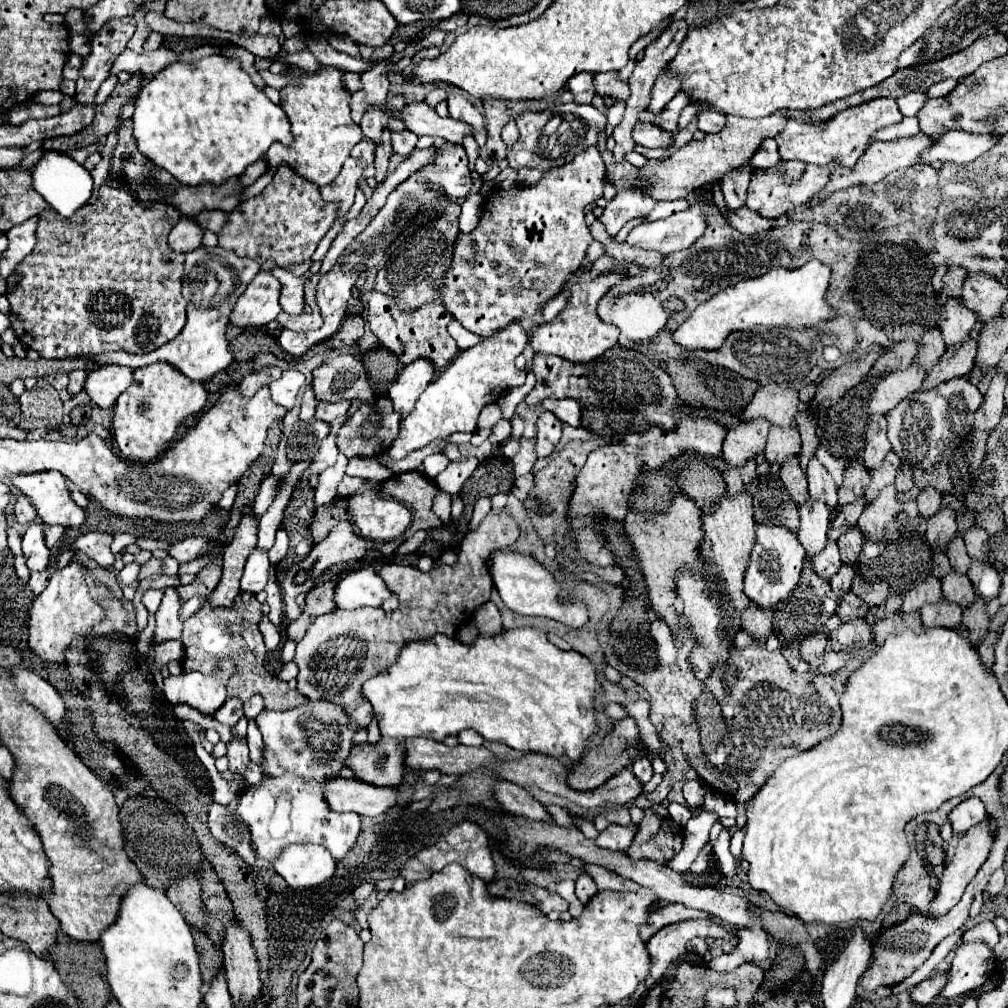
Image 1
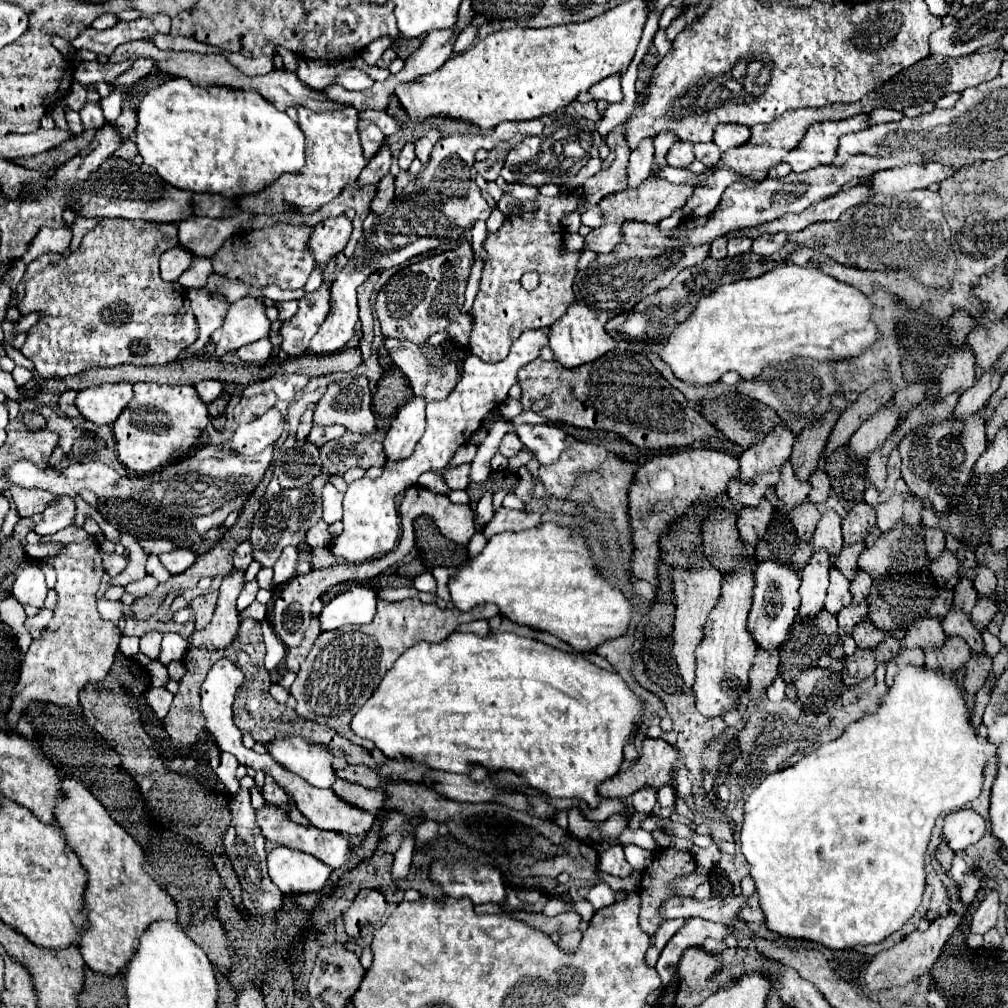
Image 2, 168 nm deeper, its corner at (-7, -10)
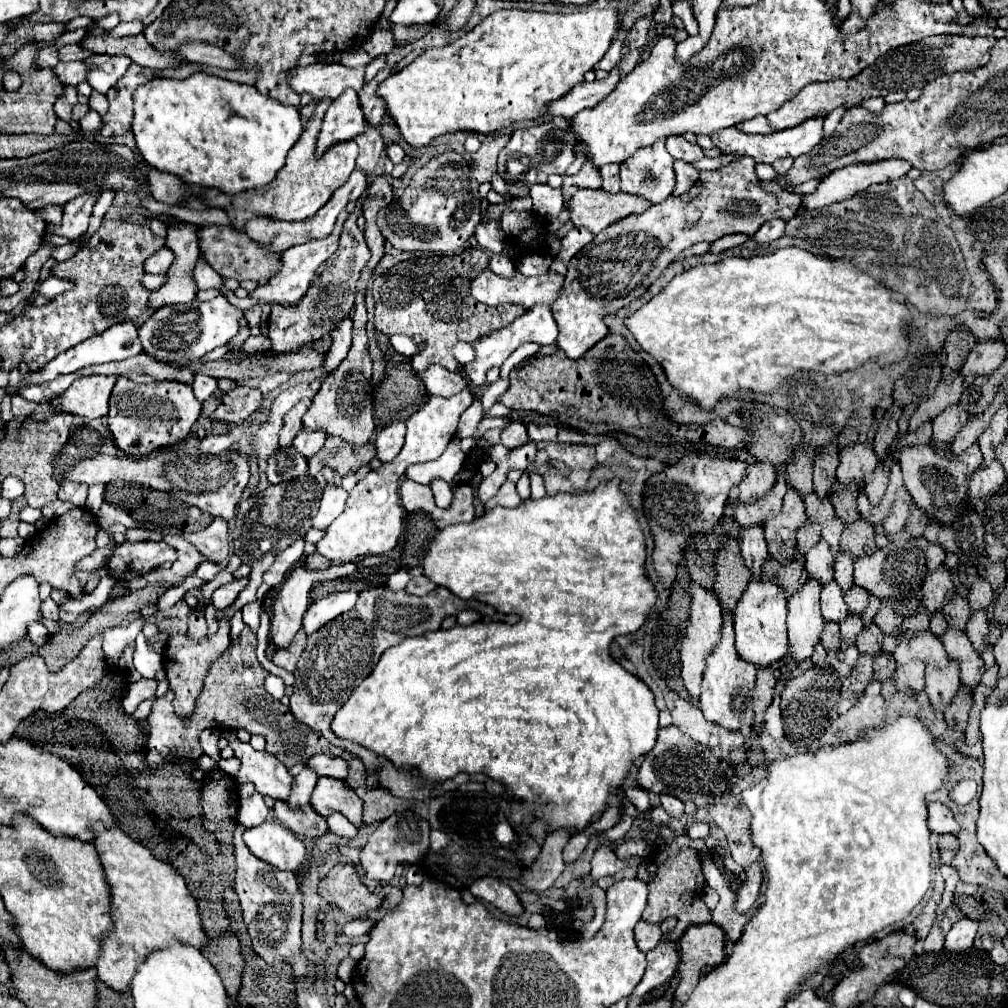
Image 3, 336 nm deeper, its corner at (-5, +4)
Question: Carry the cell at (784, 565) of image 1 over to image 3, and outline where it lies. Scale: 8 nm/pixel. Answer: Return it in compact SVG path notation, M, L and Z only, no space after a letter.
M751 576L735 608L735 646L739 656L755 666L771 666L787 654L787 592L771 576Z

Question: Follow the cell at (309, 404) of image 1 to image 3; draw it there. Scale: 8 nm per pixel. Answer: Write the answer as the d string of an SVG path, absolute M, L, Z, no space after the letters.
M305 402L295 404L295 406L287 412L287 416L285 416L285 424L283 424L283 430L281 430L281 434L279 434L279 444L281 444L281 446L289 446L289 444L293 442L295 434L301 430L301 418L303 418L305 412L307 412Z

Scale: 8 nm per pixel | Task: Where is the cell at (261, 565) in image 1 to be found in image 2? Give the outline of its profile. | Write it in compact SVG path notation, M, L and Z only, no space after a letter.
M253 580L253 582L247 582L245 584L245 588L243 588L243 592L241 592L241 596L237 598L237 609L239 612L245 608L245 606L249 606L253 600L255 600L255 596L257 596L257 592L259 592L259 586L257 586L257 580Z

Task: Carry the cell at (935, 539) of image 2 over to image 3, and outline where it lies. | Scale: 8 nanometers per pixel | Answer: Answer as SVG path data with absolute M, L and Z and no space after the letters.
M929 542L927 550L925 550L925 558L927 558L927 568L935 570L939 564L945 562L945 552L937 542Z

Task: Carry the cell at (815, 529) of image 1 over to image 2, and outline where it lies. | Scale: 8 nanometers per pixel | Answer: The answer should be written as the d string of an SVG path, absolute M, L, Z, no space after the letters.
M817 550L801 572L799 622L809 622L823 610L823 600L829 586L829 568L829 554L825 550Z

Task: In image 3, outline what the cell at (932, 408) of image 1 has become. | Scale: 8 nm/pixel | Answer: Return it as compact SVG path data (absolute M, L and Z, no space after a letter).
M931 442L927 446L903 448L899 454L905 488L913 496L913 502L941 524L955 522L957 508L969 490L971 474L979 468L981 460L983 456L977 442L971 444L963 454L951 454L951 446L931 446Z

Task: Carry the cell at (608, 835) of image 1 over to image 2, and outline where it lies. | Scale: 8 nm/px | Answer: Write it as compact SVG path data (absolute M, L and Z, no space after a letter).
M619 844L609 846L601 856L599 856L599 870L607 872L611 876L619 876L619 878L627 878L633 874L631 864L625 860L623 848Z

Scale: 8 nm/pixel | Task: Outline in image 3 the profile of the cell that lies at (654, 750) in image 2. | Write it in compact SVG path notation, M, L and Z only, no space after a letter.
M675 726L659 728L657 744L645 754L641 766L637 768L635 782L641 788L657 794L671 794L683 802L693 800L697 806L709 804L711 798L727 790L727 782L719 770L719 760L715 758L715 754L693 742Z

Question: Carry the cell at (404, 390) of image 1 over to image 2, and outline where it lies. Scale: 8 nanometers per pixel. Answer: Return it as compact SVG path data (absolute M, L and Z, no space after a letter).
M413 396L401 412L397 412L393 426L389 428L383 450L387 460L405 460L413 454L417 440L425 430L425 400Z

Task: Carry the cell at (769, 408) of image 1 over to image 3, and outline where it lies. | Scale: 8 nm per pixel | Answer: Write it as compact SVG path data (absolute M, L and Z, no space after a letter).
M767 462L747 464L747 478L743 478L743 482L739 482L739 486L733 488L729 500L751 502L757 496L763 496L773 486L775 476L777 470L773 466L767 466Z

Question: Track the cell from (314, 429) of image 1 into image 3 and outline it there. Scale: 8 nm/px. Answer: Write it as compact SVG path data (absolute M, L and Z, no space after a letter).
M293 446L275 450L275 454L271 454L267 460L269 484L287 482L301 474L307 474L307 458L301 458Z

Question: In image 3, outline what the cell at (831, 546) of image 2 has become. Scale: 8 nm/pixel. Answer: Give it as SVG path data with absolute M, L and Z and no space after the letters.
M821 538L807 554L805 554L805 570L811 578L817 578L821 584L833 578L833 554L825 538Z

